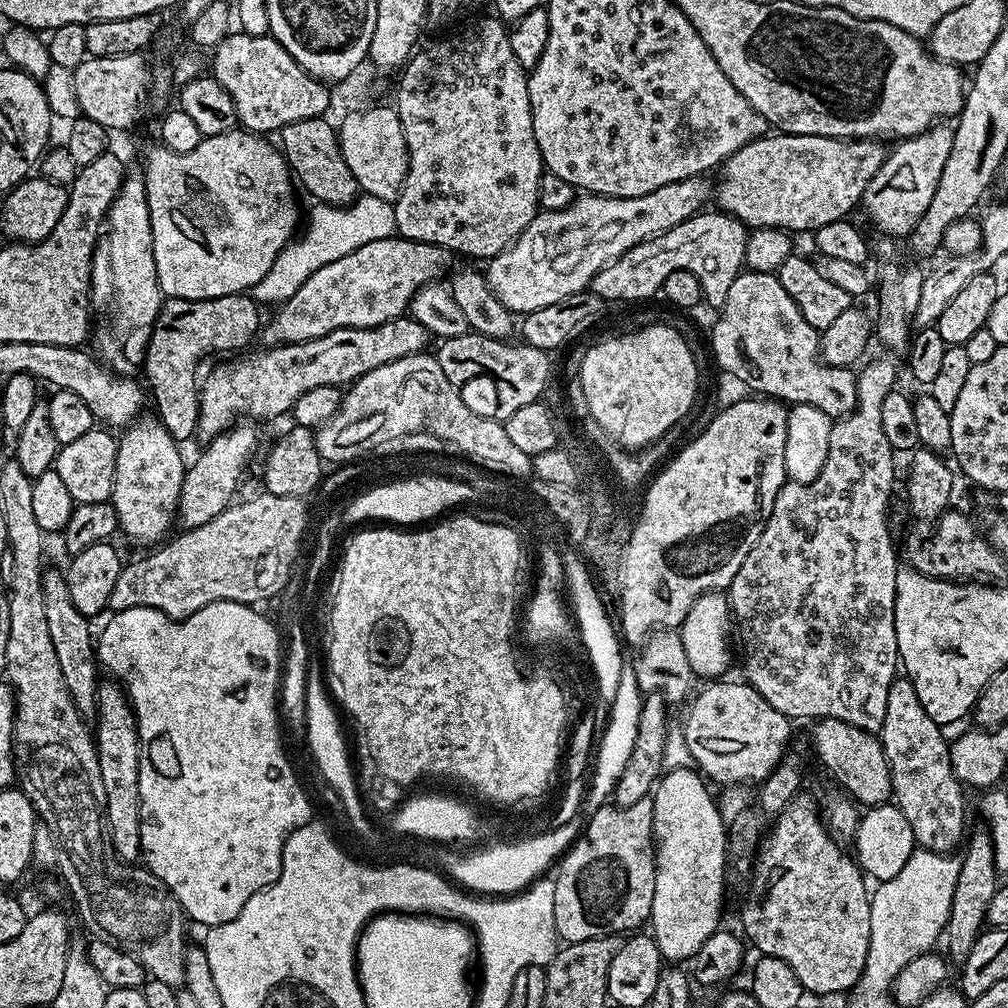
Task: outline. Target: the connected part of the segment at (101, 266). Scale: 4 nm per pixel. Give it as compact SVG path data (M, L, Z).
M129 171L120 183L118 194L106 217L106 227L97 239L92 255L92 283L90 285L90 308L94 313L94 331L91 343L96 343L94 352L113 372L132 374L143 365L144 355L152 337L156 319L160 317L162 293L158 282L158 270L154 266L152 231L150 230L150 208L144 189L144 177L139 171Z

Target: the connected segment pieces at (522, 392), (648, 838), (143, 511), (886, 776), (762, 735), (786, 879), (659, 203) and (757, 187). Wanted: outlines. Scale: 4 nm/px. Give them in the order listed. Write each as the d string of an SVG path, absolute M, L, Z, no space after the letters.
M468 331L449 340L440 340L440 349L434 352L436 361L442 366L442 374L450 378L457 386L464 386L467 380L474 380L486 373L496 382L496 400L500 403L499 417L514 414L521 406L537 403L548 384L548 371L552 364L549 353L538 350L523 342L512 344L508 340L495 340L489 336L480 336L477 332Z
M651 799L634 802L634 806L617 808L615 806L603 806L591 813L592 821L583 829L582 838L577 839L559 861L560 873L554 876L554 922L556 923L556 935L564 944L574 942L586 942L597 936L615 936L617 934L628 934L639 924L647 925L652 914L652 903L654 902L654 882L656 881L656 845L652 834L652 801Z
M141 415L129 424L119 437L110 503L116 511L121 533L125 532L140 544L156 546L169 535L168 527L177 519L176 507L180 501L186 459L180 453L181 445L168 433L159 415L148 415Z
M820 718L811 725L812 744L820 764L845 788L857 805L883 804L892 795L892 779L884 748L871 732L863 732L841 720Z
M720 678L715 682L705 683L708 685L700 693L697 691L691 697L687 705L688 717L685 718L684 724L682 723L682 731L686 746L692 755L692 764L713 785L748 786L751 780L756 780L756 782L765 780L776 769L777 764L784 759L786 755L784 747L787 746L788 739L792 736L793 725L787 716L774 710L774 706L770 706L770 702L766 702L766 698L762 698L762 694L758 694L758 690L754 690L747 682L728 679Z
M798 794L781 810L756 849L750 869L752 881L748 884L748 897L740 912L740 924L744 927L743 935L750 944L752 939L760 956L782 958L782 962L798 974L798 982L802 982L805 993L832 996L835 992L847 993L855 988L866 966L872 898L870 888L864 885L866 877L860 865L839 848L841 845L837 837L829 833L818 804L804 795Z
M697 174L666 186L658 186L658 190L650 190L650 194L642 194L638 198L610 198L591 194L577 195L566 210L546 212L537 211L536 216L522 230L522 234L507 248L491 257L483 269L486 282L502 302L514 314L527 314L534 310L542 310L542 306L554 306L574 294L585 291L598 274L598 270L606 267L611 260L617 260L626 250L638 246L652 236L660 236L666 230L678 226L683 220L689 220L705 207L710 200L710 184L704 181L703 175Z
M780 132L779 134L765 134L751 140L746 146L742 146L734 154L730 154L730 158L724 161L722 171L724 177L717 184L714 184L714 204L721 212L725 212L728 216L738 218L749 229L754 228L783 228L789 233L808 232L815 234L822 226L828 225L830 222L838 222L845 219L849 215L848 211L852 207L859 205L864 199L864 191L870 182L870 178L874 178L874 174L878 174L878 170L882 166L886 155L886 148L883 148L881 141L876 138L841 138L839 136L795 136L789 132Z

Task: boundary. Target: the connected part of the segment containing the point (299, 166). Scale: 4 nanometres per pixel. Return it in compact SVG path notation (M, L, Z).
M315 116L300 122L290 122L280 129L278 144L299 187L301 184L313 196L313 201L347 206L353 204L357 196L361 195L360 184L354 178L354 174L350 174L346 158L342 158L337 129L333 125L331 128L326 121L327 119Z

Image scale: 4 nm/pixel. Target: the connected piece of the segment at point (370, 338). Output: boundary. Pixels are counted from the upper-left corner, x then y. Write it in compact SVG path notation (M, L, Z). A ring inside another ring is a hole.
M405 314L405 315L402 315L402 316L396 316L390 322L382 322L376 328L343 328L342 330L334 330L330 334L322 334L322 338L314 338L313 340L307 340L306 342L302 342L301 344L278 344L278 345L275 345L275 346L265 347L263 350L260 350L260 351L264 351L264 352L256 352L256 353L253 354L253 356L241 355L239 358L236 358L236 359L241 358L241 360L236 360L236 361L233 362L233 364L224 364L224 365L221 366L221 368L214 369L213 372L210 373L209 376L205 378L205 380L204 380L204 377L203 377L202 383L199 385L199 388L198 388L198 391L199 391L199 394L200 394L200 417L198 418L198 422L196 423L196 436L199 437L199 439L202 438L201 441L207 442L207 441L214 439L215 436L220 436L224 432L227 432L228 429L231 428L233 424L237 423L237 421L239 421L241 418L248 418L248 415L261 416L261 418L264 419L264 420L272 420L272 419L275 418L275 416L282 415L283 412L284 412L284 415L291 413L292 407L294 406L294 402L298 402L298 398L302 398L302 394L306 394L306 390L314 390L314 386L348 386L348 385L351 385L352 381L358 379L358 377L360 377L362 374L366 374L370 370L374 370L375 368L377 368L378 366L382 366L386 362L394 362L398 358L406 358L407 356L421 355L421 353L423 353L425 351L425 349L427 349L427 348L424 348L424 347L427 346L428 340L430 341L430 334L426 330L426 326L422 326L416 320L412 319L411 315Z

